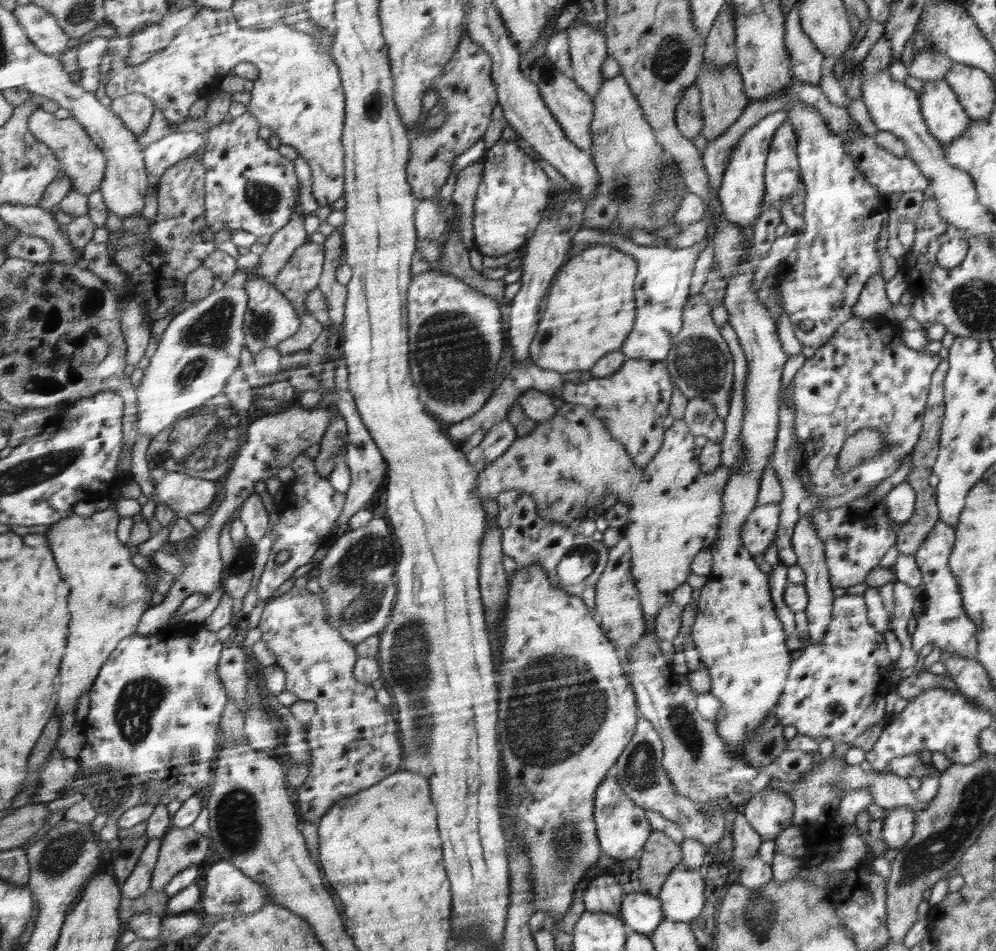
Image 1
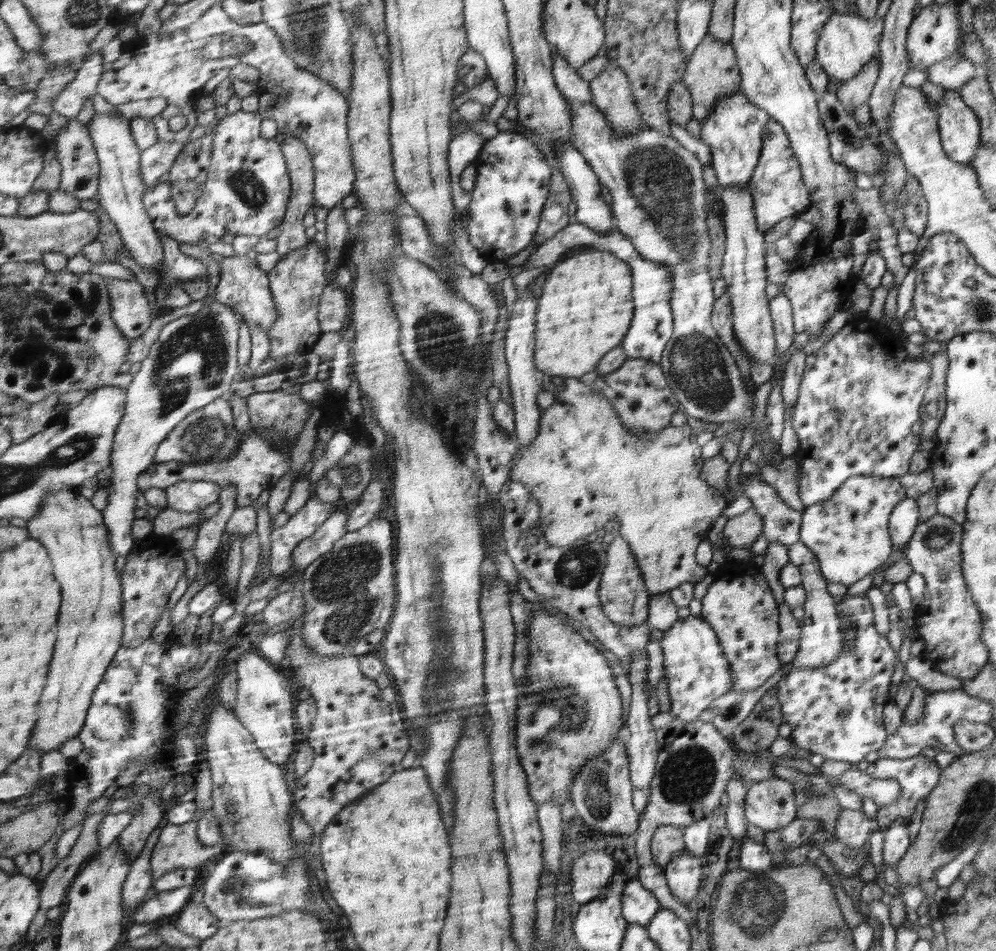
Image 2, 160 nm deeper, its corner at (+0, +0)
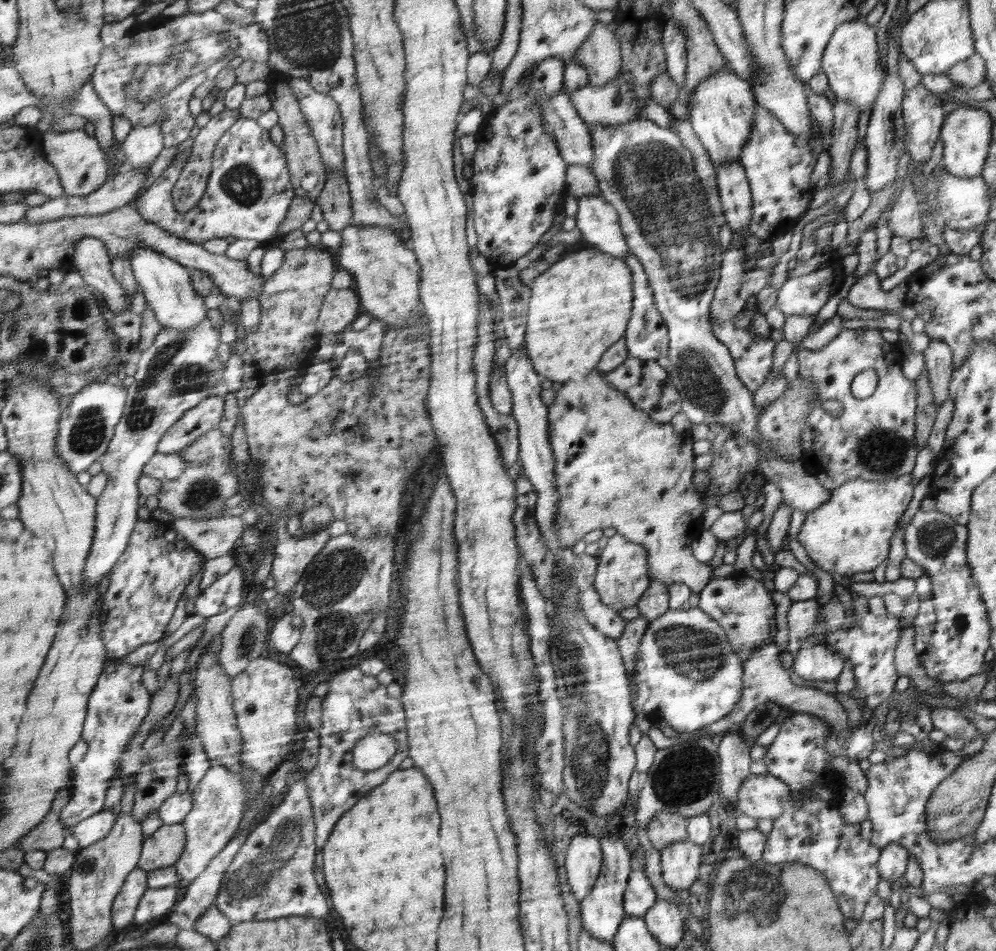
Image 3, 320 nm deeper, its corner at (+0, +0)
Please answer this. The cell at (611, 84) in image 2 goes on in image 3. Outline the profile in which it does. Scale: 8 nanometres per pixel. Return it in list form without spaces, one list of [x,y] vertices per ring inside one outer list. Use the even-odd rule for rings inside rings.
[[[595,23],[591,30],[591,35],[585,40],[586,42],[578,48],[576,56],[572,58],[572,63],[579,64],[587,68],[589,72],[589,84],[592,86],[602,86],[610,81],[624,81],[622,77],[622,53],[620,45],[614,31],[610,31],[605,23]]]

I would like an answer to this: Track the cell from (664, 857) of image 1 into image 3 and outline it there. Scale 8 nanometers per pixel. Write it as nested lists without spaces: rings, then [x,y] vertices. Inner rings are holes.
[[[657,812],[647,826],[647,835],[651,845],[656,850],[660,850],[669,844],[686,840],[688,821],[688,818],[680,816],[680,813]]]

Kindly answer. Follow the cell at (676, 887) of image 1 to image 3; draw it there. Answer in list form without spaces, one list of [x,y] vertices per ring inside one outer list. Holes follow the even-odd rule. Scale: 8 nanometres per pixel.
[[[691,840],[678,841],[658,850],[662,881],[672,890],[688,890],[698,878],[702,845]]]

